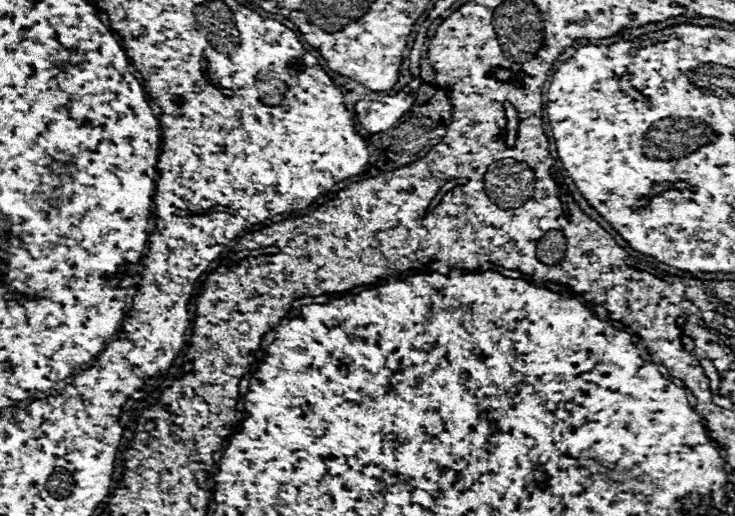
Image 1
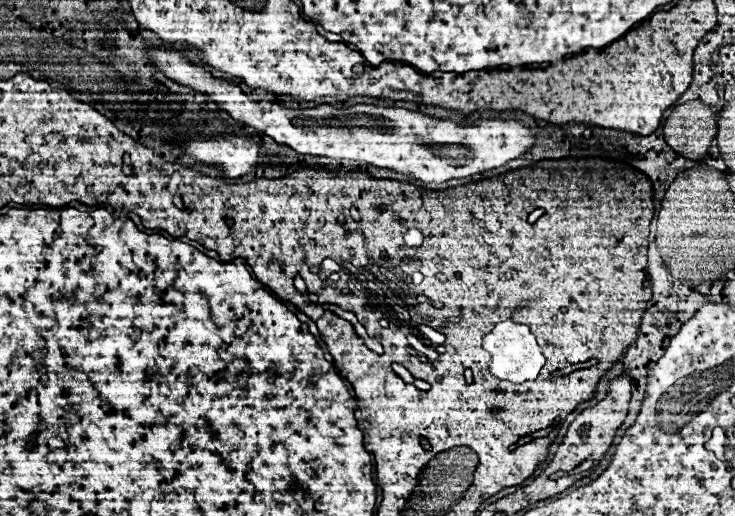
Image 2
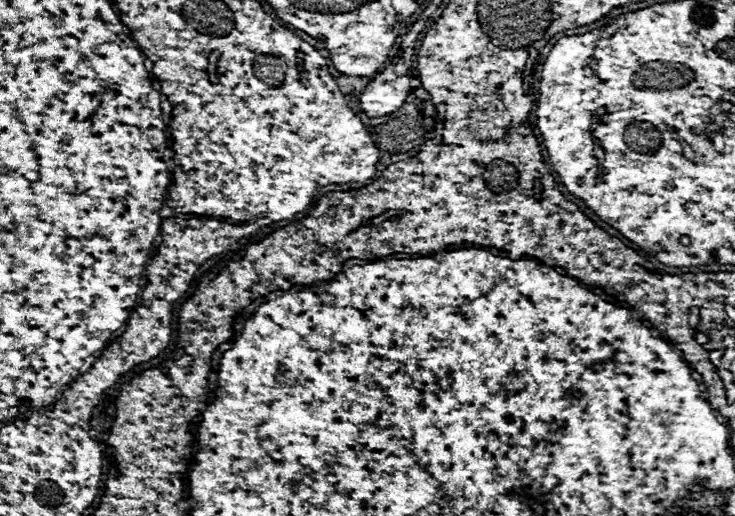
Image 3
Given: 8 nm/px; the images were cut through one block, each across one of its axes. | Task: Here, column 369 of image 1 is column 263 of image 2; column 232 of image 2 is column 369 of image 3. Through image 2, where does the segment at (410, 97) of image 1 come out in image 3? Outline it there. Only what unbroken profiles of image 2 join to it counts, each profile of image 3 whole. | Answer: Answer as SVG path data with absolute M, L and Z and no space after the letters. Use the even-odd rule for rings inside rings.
M388 66L362 92L360 110L368 118L388 116L406 102L408 92L410 92L410 76L398 78L392 66Z

